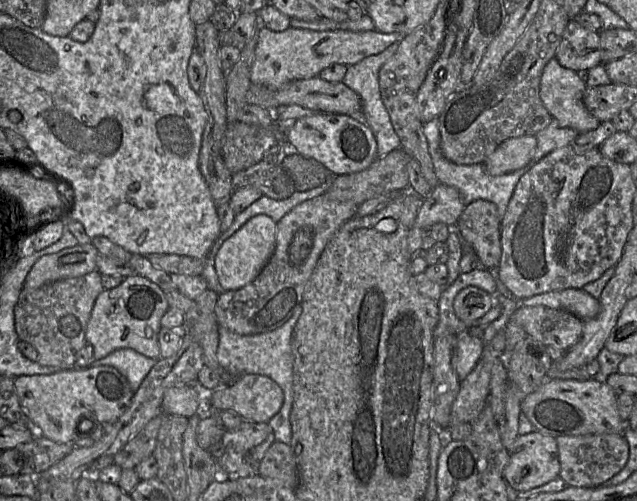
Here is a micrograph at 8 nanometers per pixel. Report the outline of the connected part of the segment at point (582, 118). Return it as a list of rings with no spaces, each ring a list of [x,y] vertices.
[[[553,58],[543,70],[539,96],[547,111],[558,121],[561,127],[571,128],[578,133],[583,133],[596,129],[600,124],[600,121],[589,113],[583,103],[583,94],[586,88],[585,80],[577,72],[562,67]]]

